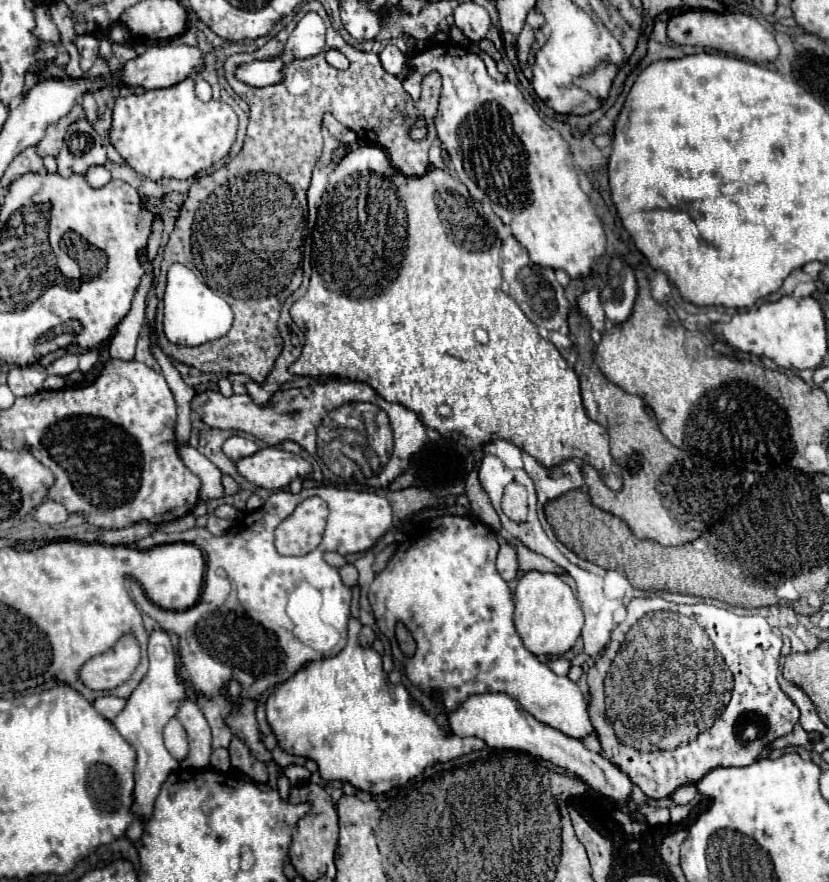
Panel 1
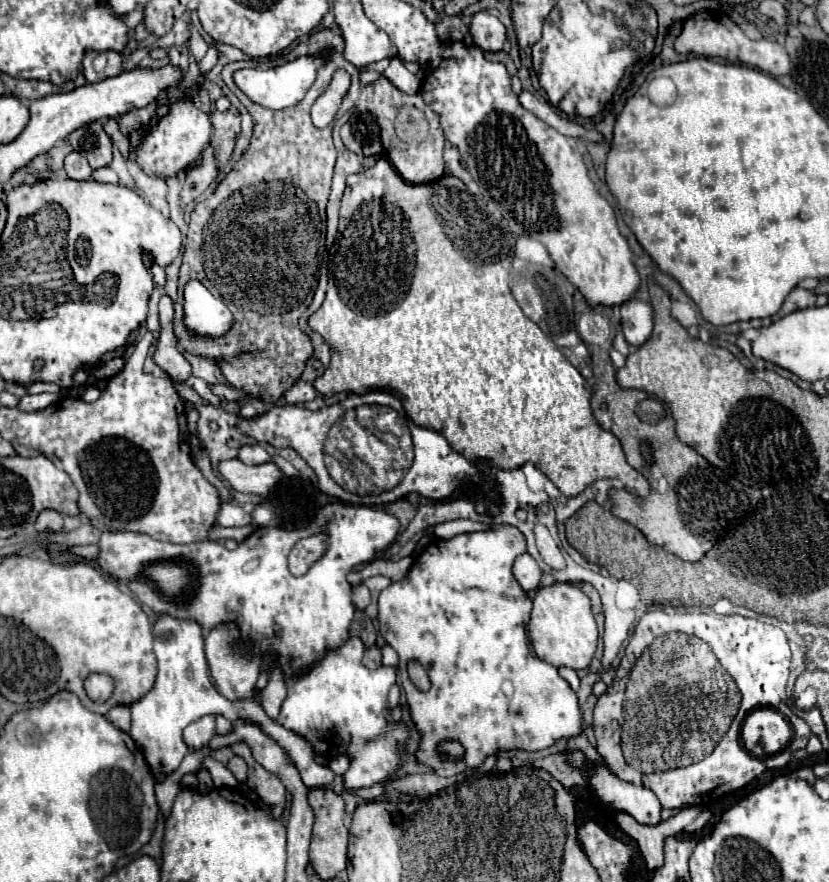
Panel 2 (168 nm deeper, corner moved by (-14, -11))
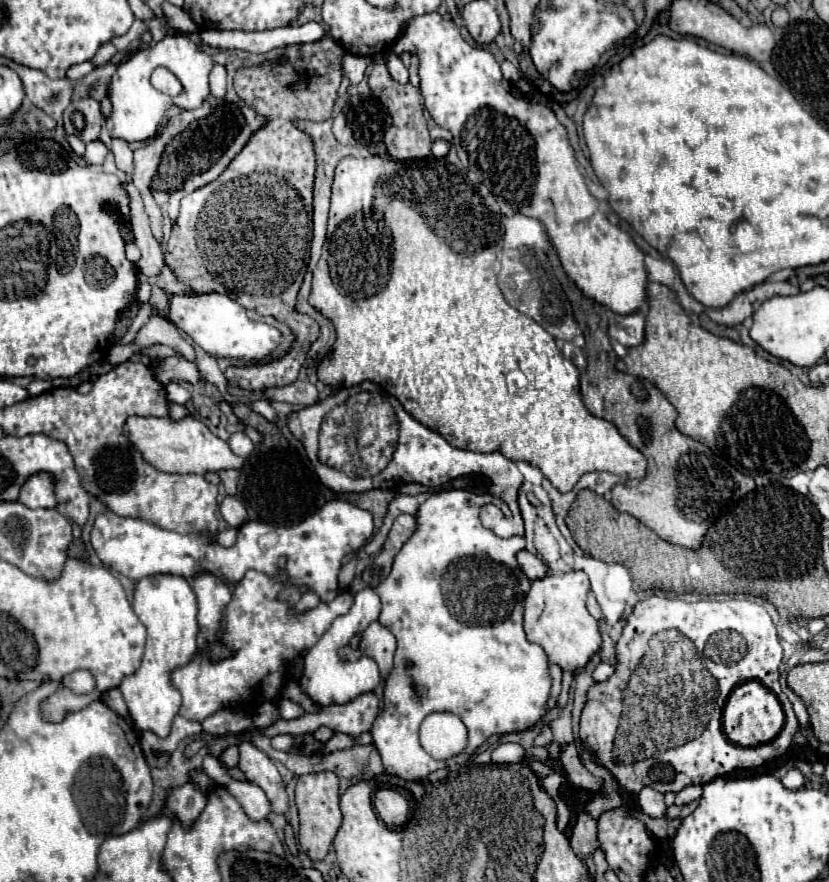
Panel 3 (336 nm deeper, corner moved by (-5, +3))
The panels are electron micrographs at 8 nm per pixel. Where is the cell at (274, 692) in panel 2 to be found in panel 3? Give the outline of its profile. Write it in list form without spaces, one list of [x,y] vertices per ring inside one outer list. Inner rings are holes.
[[[306,591],[304,595],[302,595],[302,599],[296,603],[296,611],[298,613],[302,613],[302,611],[306,611],[306,609],[312,609],[312,607],[316,607],[320,603],[320,597],[314,593],[314,591]]]

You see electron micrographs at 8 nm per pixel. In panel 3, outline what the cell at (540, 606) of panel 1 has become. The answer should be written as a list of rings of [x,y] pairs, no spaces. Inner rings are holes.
[[[570,571],[564,575],[548,575],[544,579],[532,581],[524,599],[524,631],[528,641],[538,643],[546,651],[548,661],[556,663],[568,673],[584,669],[602,647],[598,621],[586,609],[588,591],[588,575],[582,571]]]

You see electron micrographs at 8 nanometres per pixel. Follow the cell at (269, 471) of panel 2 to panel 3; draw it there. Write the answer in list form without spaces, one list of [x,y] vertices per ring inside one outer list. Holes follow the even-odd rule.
[[[186,415],[178,421],[170,417],[128,417],[124,429],[126,437],[130,437],[130,443],[142,453],[144,461],[164,473],[204,475],[208,471],[240,469],[244,465],[244,459],[234,455],[228,443],[210,433],[206,423],[194,415]]]

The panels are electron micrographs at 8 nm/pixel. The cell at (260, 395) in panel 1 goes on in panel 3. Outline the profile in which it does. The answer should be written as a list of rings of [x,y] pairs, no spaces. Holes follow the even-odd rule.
[[[180,355],[166,357],[166,359],[156,359],[150,367],[154,371],[154,377],[162,385],[168,385],[170,381],[180,381],[180,379],[188,381],[188,383],[196,383],[196,381],[202,379],[196,363],[190,363]]]

